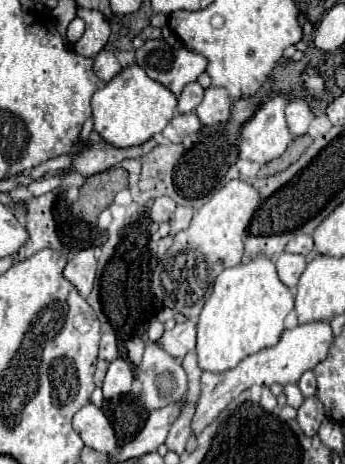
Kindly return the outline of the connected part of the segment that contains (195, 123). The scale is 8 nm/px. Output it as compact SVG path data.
M190 112L190 114L176 114L168 122L168 126L162 130L162 136L166 136L174 144L180 144L184 136L198 132L200 126L202 124L200 124L200 120L198 120L198 116L194 112Z

